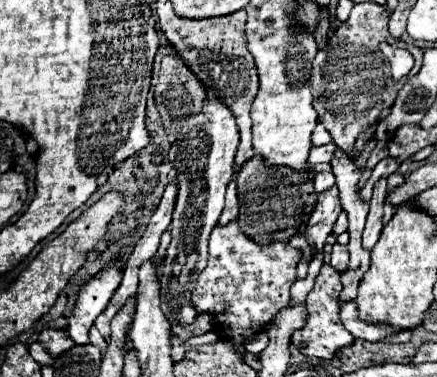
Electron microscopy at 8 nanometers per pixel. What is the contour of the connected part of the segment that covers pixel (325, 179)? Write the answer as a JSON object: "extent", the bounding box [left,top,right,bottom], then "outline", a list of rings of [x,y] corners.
{"extent":[315,172,335,194],"outline":[[[321,172],[321,174],[315,176],[315,192],[317,192],[317,194],[321,194],[321,192],[327,190],[327,188],[331,188],[333,184],[335,184],[333,172]]]}

